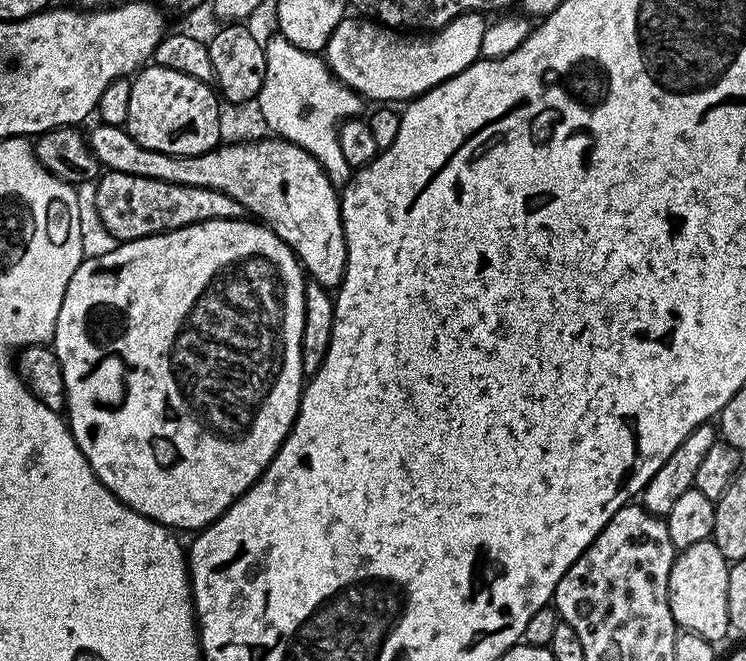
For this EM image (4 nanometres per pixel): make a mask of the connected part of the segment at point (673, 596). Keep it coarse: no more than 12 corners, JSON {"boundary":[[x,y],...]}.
{"boundary":[[713,539],[677,551],[677,629],[720,642],[730,561]]}

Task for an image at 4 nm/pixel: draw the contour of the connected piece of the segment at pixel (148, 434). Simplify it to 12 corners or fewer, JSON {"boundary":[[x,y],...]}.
{"boundary":[[255,219],[74,270],[54,341],[97,478],[169,530],[258,482],[306,383]]}

